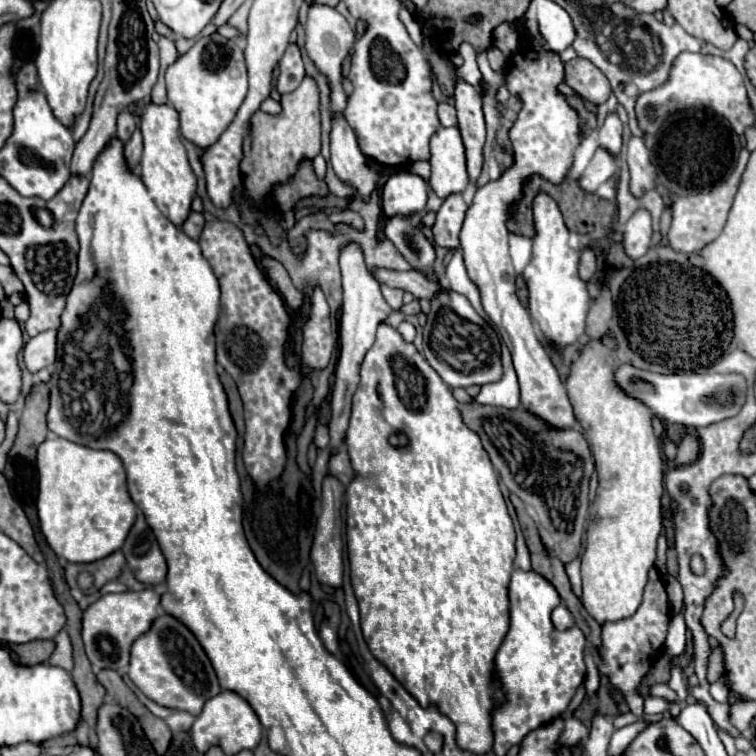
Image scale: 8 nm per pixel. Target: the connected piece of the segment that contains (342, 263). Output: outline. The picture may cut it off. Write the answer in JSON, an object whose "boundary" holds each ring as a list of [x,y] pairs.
{"boundary":[[[345,243],[339,255],[339,267],[343,275],[343,311],[341,311],[341,355],[335,371],[335,387],[331,395],[331,409],[333,417],[329,423],[331,429],[331,447],[333,451],[341,445],[345,439],[345,429],[349,423],[349,411],[351,411],[351,395],[355,393],[359,385],[359,369],[363,363],[363,357],[367,349],[375,341],[375,329],[377,325],[385,321],[392,312],[391,307],[387,304],[379,288],[378,281],[367,271],[363,249],[359,243]]]}

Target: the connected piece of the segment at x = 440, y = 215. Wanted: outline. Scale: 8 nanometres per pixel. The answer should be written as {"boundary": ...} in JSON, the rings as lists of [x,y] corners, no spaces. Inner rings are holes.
{"boundary":[[[453,193],[443,201],[441,209],[437,211],[437,221],[433,225],[433,235],[437,245],[451,247],[451,249],[460,247],[459,231],[467,209],[469,205],[463,201],[461,193]]]}

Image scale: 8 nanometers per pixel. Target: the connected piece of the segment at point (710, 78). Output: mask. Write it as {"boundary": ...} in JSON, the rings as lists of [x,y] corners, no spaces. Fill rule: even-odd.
{"boundary":[[[681,53],[673,67],[671,67],[671,79],[649,93],[639,95],[637,105],[635,105],[635,113],[639,119],[641,129],[645,131],[645,143],[647,147],[653,145],[655,137],[653,133],[661,127],[661,123],[665,121],[665,117],[669,115],[669,109],[677,107],[685,107],[685,105],[693,105],[693,103],[703,103],[707,107],[713,107],[719,115],[723,115],[731,127],[737,133],[743,133],[745,127],[755,125],[755,115],[747,103],[747,93],[745,93],[745,85],[743,85],[743,77],[741,73],[735,69],[733,63],[729,63],[723,57],[715,57],[715,55],[699,55],[699,53]]]}

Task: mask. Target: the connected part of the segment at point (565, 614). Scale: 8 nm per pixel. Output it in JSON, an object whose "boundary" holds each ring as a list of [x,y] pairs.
{"boundary":[[[559,605],[559,607],[553,609],[553,613],[551,613],[551,621],[553,621],[555,629],[559,629],[559,631],[565,631],[565,629],[569,629],[569,627],[575,625],[571,613],[569,613],[567,607],[563,607],[563,605]]]}

